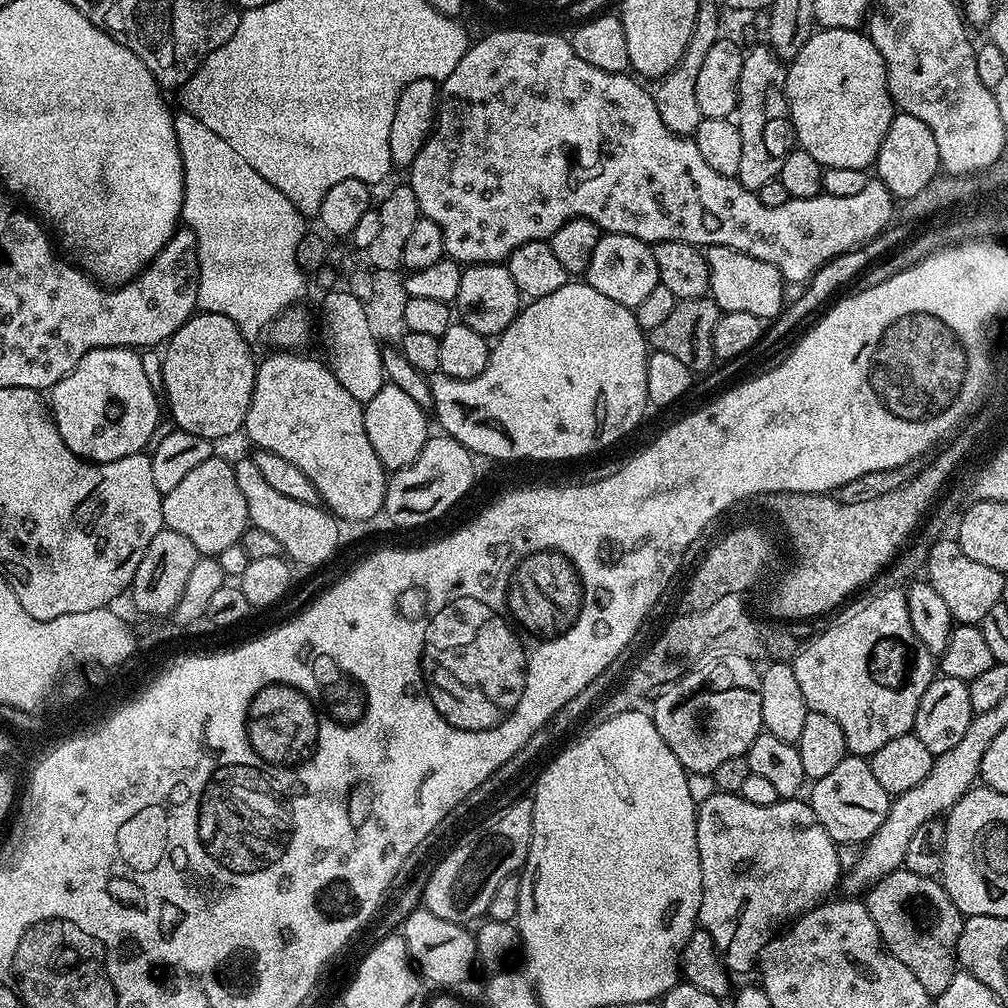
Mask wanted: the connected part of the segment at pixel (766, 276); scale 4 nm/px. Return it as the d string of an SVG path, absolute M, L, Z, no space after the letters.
M711 246L706 252L708 258L708 291L712 301L720 307L721 313L741 312L754 314L758 319L771 322L785 307L782 288L785 279L770 262L762 262L744 252L735 252L730 246Z

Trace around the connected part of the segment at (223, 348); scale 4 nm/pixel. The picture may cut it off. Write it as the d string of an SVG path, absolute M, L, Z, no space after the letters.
M197 311L188 321L163 345L164 361L160 364L160 376L164 379L162 396L166 401L166 412L172 415L177 429L190 434L198 434L198 438L206 438L213 442L224 440L243 429L246 414L250 410L250 398L256 381L257 361L252 360L250 341L242 338L238 326L230 322L222 314L210 314Z

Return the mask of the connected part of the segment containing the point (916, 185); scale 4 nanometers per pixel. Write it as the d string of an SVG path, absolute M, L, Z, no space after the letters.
M897 111L890 122L890 130L886 130L886 138L882 138L882 146L874 161L875 175L890 190L892 196L900 202L914 198L918 190L925 189L926 184L941 171L938 142L930 132L930 126L922 122L922 118L914 118L914 114Z

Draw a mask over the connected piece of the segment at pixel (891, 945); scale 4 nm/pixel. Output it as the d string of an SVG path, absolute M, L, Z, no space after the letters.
M901 866L886 874L879 882L873 884L866 892L866 903L870 910L870 918L874 918L874 926L878 926L878 934L888 951L902 962L902 966L910 966L914 978L922 982L922 990L929 992L932 997L938 997L946 986L950 986L950 978L958 970L956 951L958 950L958 938L962 934L962 926L965 915L950 902L950 894L946 894L943 883L939 879L914 874Z

